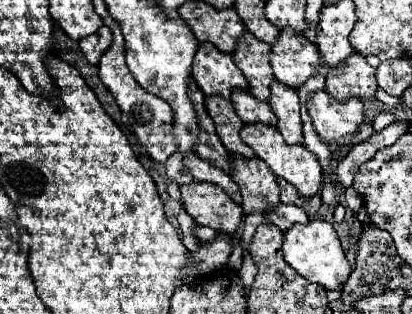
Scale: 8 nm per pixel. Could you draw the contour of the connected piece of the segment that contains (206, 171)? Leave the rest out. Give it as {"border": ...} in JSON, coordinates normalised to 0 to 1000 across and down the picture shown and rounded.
{"border":[[[449,487],[449,494],[444,494],[444,525],[449,525],[454,545],[468,557],[473,576],[517,583],[517,589],[546,602],[546,615],[551,615],[570,646],[585,646],[575,589],[556,570],[556,557],[551,557],[541,538],[532,538],[532,532],[502,519],[502,513],[493,513],[493,506],[488,506],[483,494],[473,494],[473,487]]]}

